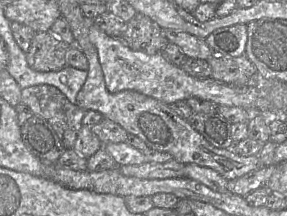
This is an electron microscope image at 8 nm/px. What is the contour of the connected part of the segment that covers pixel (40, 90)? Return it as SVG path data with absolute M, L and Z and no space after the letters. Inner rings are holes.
M35 85L21 89L20 103L26 105L34 115L45 119L66 149L73 148L78 132L83 126L82 119L86 110L70 103L57 88L51 85Z

